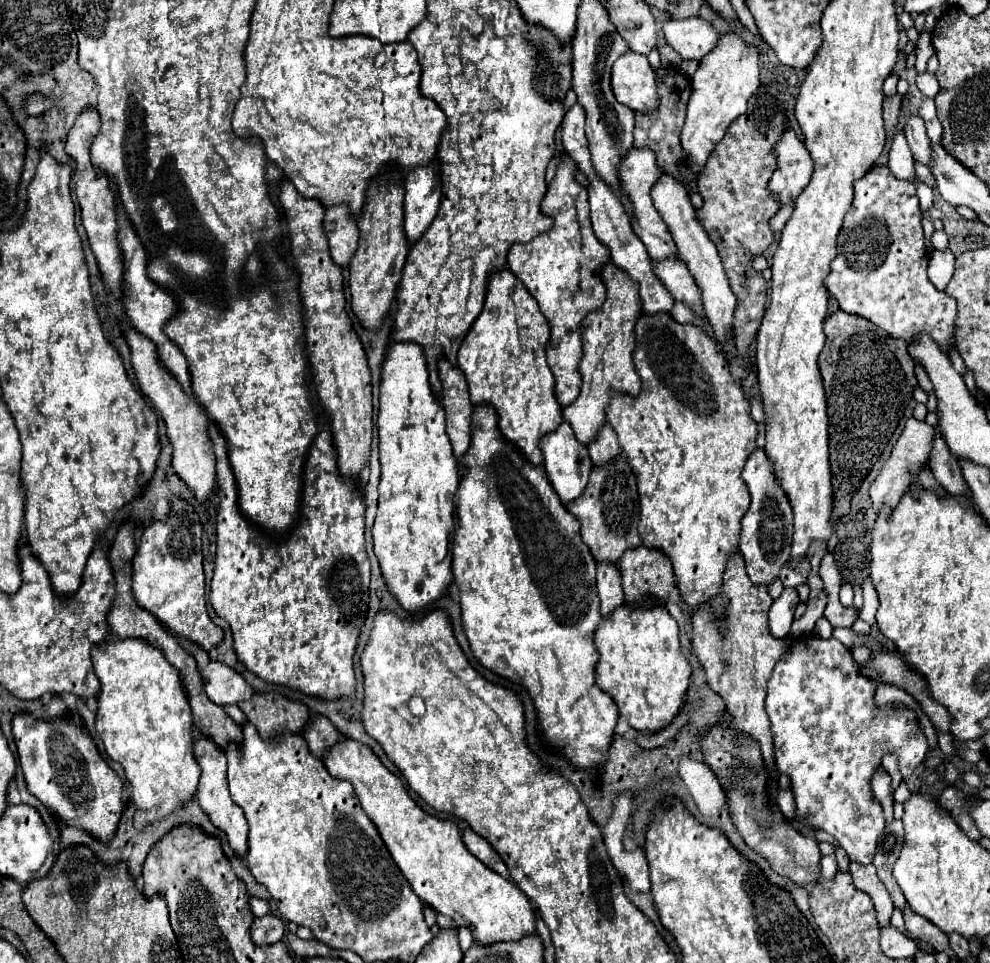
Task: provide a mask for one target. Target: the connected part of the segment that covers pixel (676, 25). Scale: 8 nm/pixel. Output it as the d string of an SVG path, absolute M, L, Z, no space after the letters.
M702 18L668 20L664 24L666 42L684 58L700 62L718 44L718 32Z

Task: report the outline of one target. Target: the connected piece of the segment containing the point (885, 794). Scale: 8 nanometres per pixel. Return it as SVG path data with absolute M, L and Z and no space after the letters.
M878 770L873 777L871 780L872 792L883 807L886 823L891 822L894 818L891 775L886 770Z

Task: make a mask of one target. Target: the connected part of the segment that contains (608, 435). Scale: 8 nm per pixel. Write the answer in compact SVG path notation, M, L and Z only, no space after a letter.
M606 424L600 430L600 436L588 446L590 458L594 466L604 466L606 462L610 462L612 458L616 458L620 454L620 446L618 446L618 436L612 430L610 424Z

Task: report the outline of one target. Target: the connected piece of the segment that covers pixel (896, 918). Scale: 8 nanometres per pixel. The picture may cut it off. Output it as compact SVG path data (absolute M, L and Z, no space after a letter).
M894 908L894 912L892 913L890 922L895 928L897 928L899 931L901 931L910 939L912 939L916 944L919 943L919 939L907 931L904 920L903 920L903 915L900 909Z

